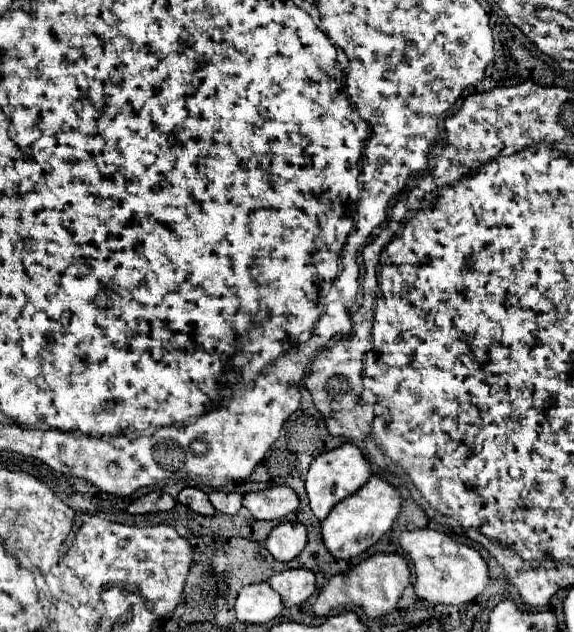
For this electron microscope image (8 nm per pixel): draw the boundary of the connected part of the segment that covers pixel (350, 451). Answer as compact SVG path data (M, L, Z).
M345 443L333 451L327 451L327 453L321 453L319 457L315 457L315 461L309 467L307 483L305 483L313 515L319 521L323 521L339 501L349 497L355 489L363 487L369 477L371 477L371 467L369 467L367 459L363 457L363 453L357 445Z

